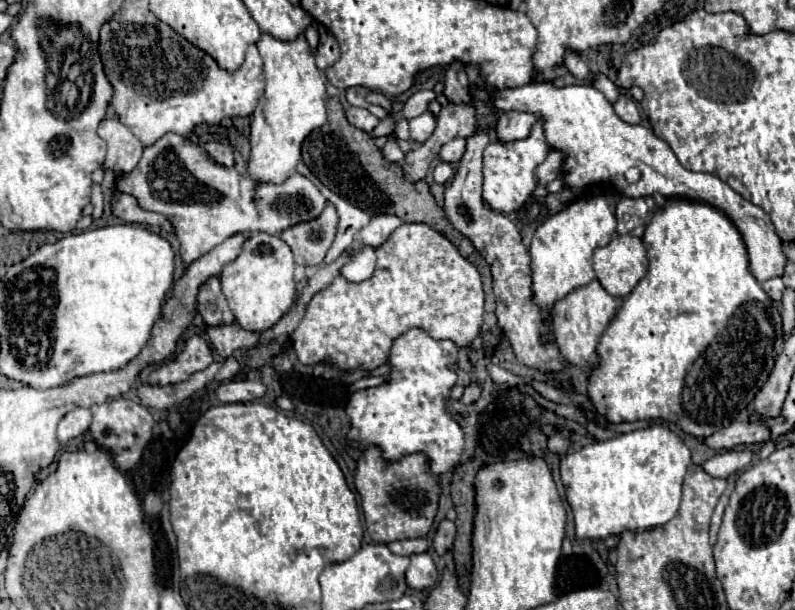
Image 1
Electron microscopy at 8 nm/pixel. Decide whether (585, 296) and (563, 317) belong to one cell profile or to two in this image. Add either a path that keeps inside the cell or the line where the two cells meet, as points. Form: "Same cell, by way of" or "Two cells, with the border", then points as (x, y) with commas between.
Same cell, by way of (562, 309)

